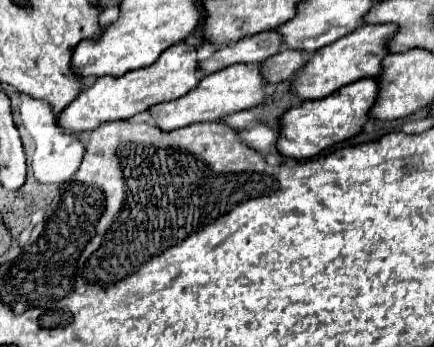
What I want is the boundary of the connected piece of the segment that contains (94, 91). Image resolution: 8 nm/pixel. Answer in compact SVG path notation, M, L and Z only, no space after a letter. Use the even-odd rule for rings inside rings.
M182 42L170 46L156 64L140 70L132 70L120 78L112 76L100 76L90 88L80 92L80 96L70 102L64 112L58 116L58 126L70 132L84 132L94 130L96 126L112 120L126 120L132 118L156 104L176 100L190 90L196 88L200 82L200 66L196 60L196 46Z

